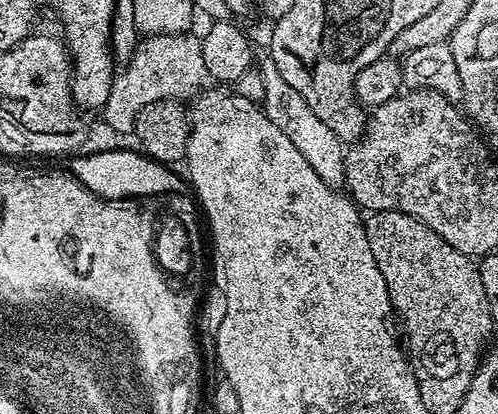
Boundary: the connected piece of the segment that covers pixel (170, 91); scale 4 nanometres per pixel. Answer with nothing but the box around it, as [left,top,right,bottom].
[102,32,212,135]

